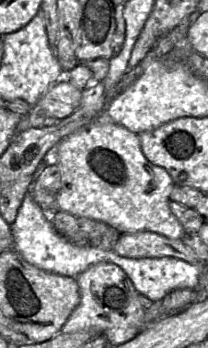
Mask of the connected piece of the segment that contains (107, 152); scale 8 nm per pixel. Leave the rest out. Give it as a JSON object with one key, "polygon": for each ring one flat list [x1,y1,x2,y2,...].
{"polygon":[[96,82,82,90,81,106,93,111,92,121,65,137,57,144,57,165,60,169,62,186,57,193,57,211,106,223,121,234,148,231,170,239,182,239,185,231,170,210,170,193,174,182,170,174,145,157,139,135,113,122,104,115,106,89,104,82]]}

